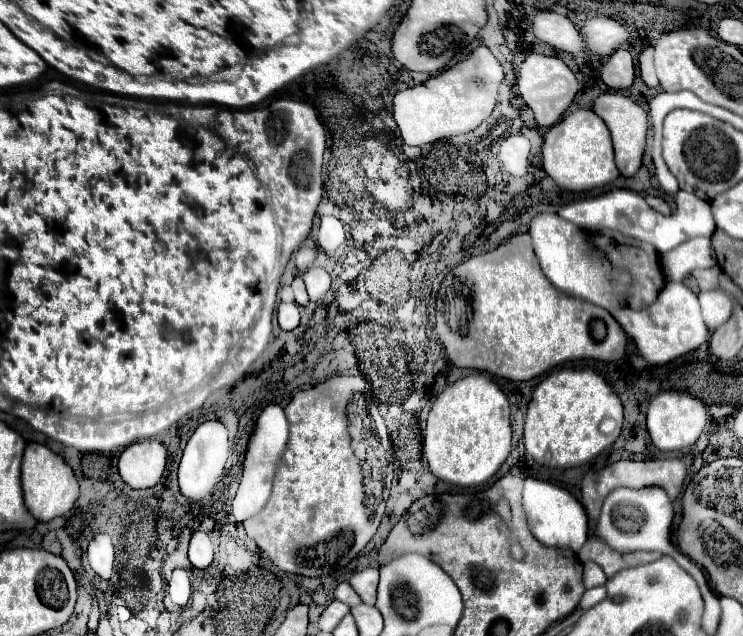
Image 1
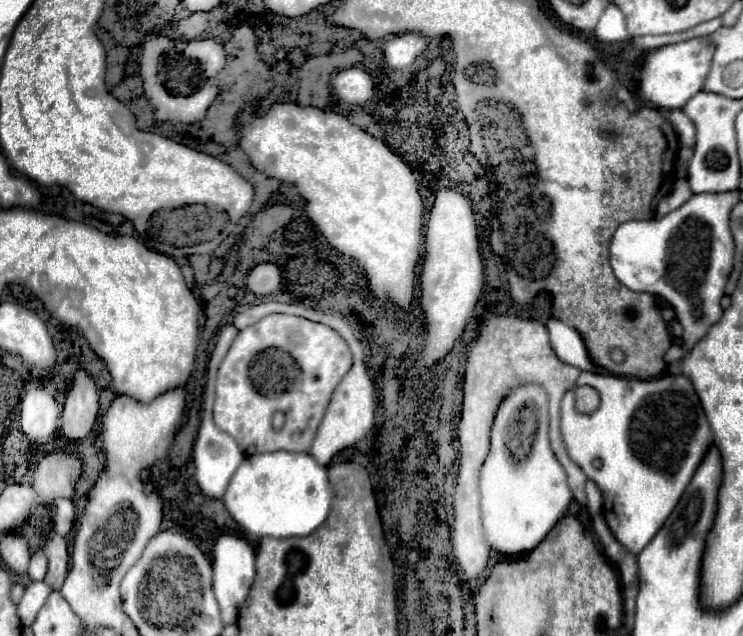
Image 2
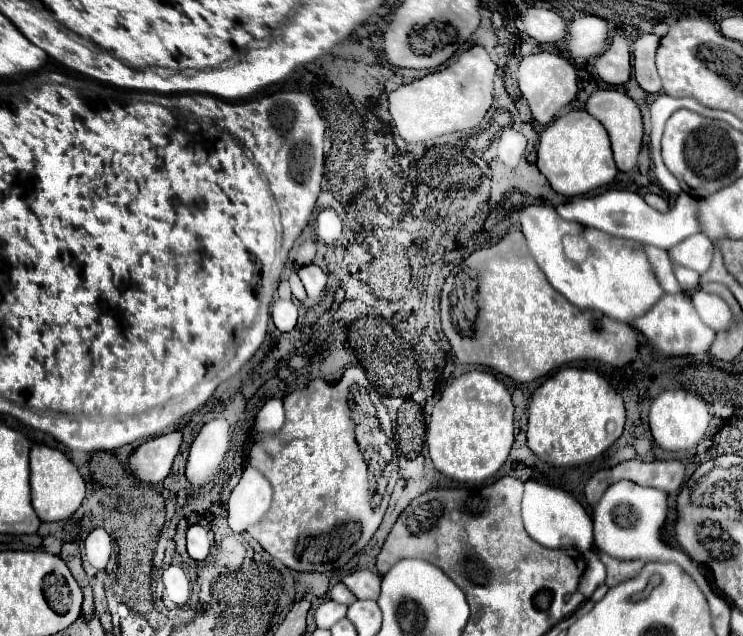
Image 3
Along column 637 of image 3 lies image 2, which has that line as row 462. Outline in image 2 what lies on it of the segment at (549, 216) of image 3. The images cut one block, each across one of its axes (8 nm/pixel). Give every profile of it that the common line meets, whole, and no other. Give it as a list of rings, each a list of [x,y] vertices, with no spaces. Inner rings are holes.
[[[268,452],[246,456],[232,476],[224,506],[232,520],[240,524],[248,534],[256,536],[308,536],[330,514],[332,488],[328,482],[328,470],[320,466],[310,454],[302,452]]]

